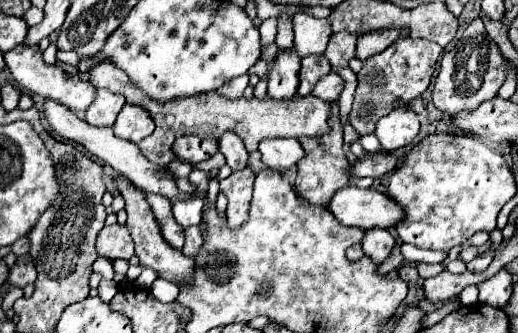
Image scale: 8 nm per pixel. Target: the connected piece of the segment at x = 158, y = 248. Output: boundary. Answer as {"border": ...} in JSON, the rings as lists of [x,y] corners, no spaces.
{"border":[[[114,175],[112,181],[114,181],[116,191],[118,191],[118,193],[124,197],[124,201],[126,201],[128,229],[130,229],[132,239],[134,239],[134,243],[136,243],[136,255],[140,257],[140,265],[156,269],[156,273],[158,273],[160,279],[166,279],[166,281],[172,281],[172,283],[182,283],[184,277],[190,277],[190,275],[194,273],[194,261],[192,261],[190,257],[182,255],[178,249],[172,249],[172,247],[164,241],[164,237],[162,237],[162,233],[160,233],[160,227],[158,227],[158,223],[156,223],[154,213],[152,213],[150,205],[146,203],[144,193],[142,193],[136,185],[130,185],[130,181],[128,181],[126,177],[122,177],[122,175]]]}

